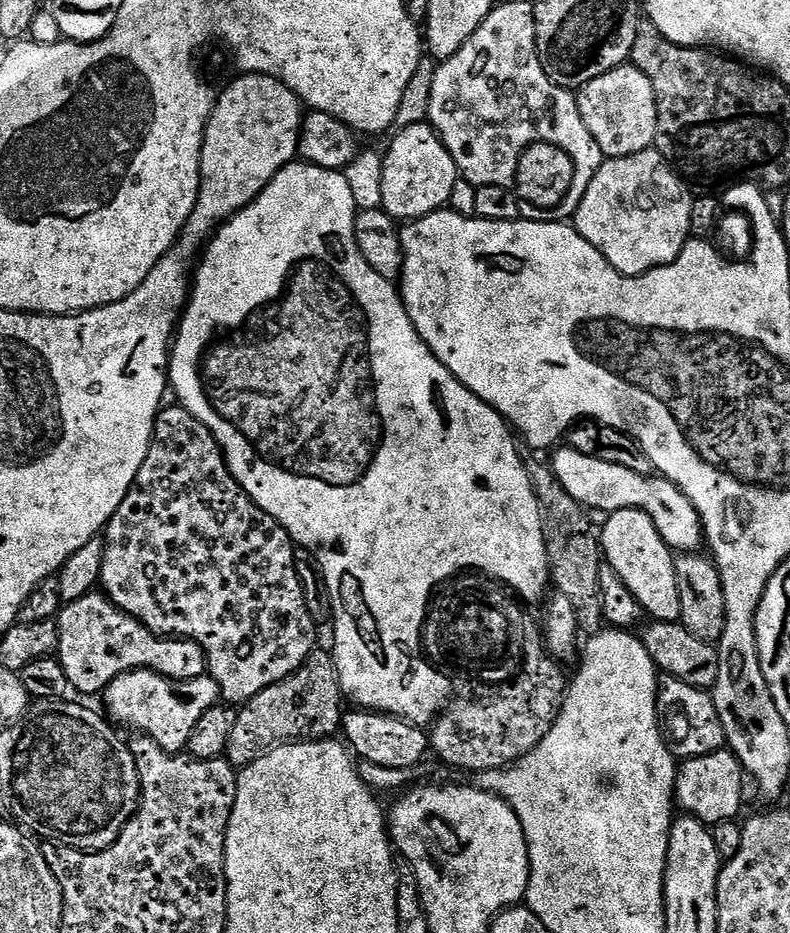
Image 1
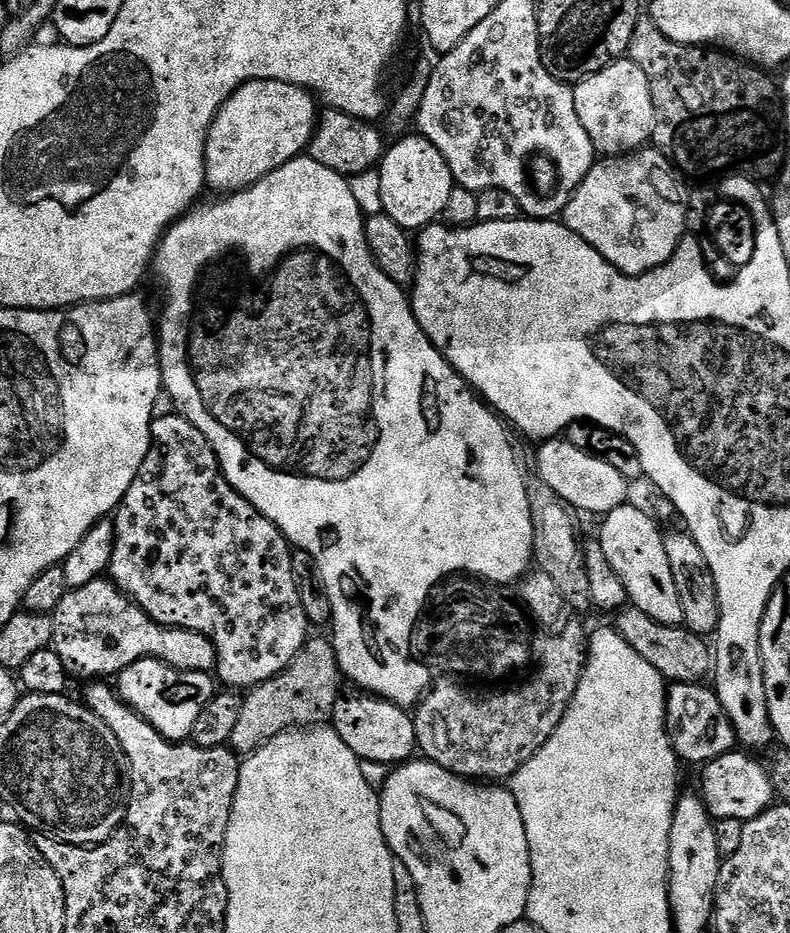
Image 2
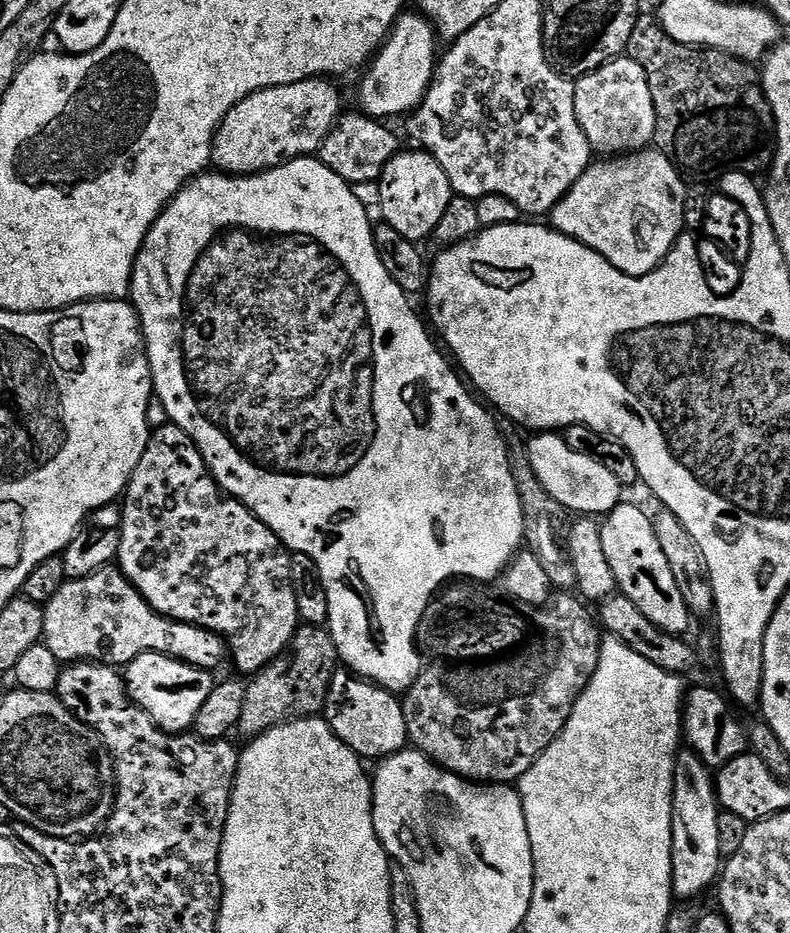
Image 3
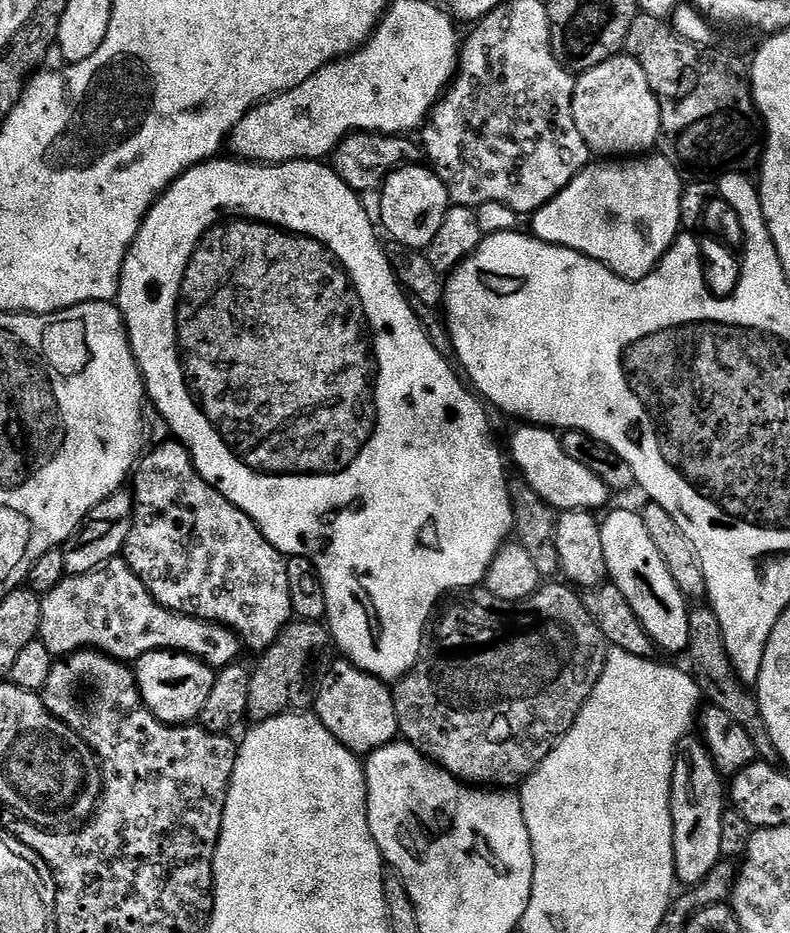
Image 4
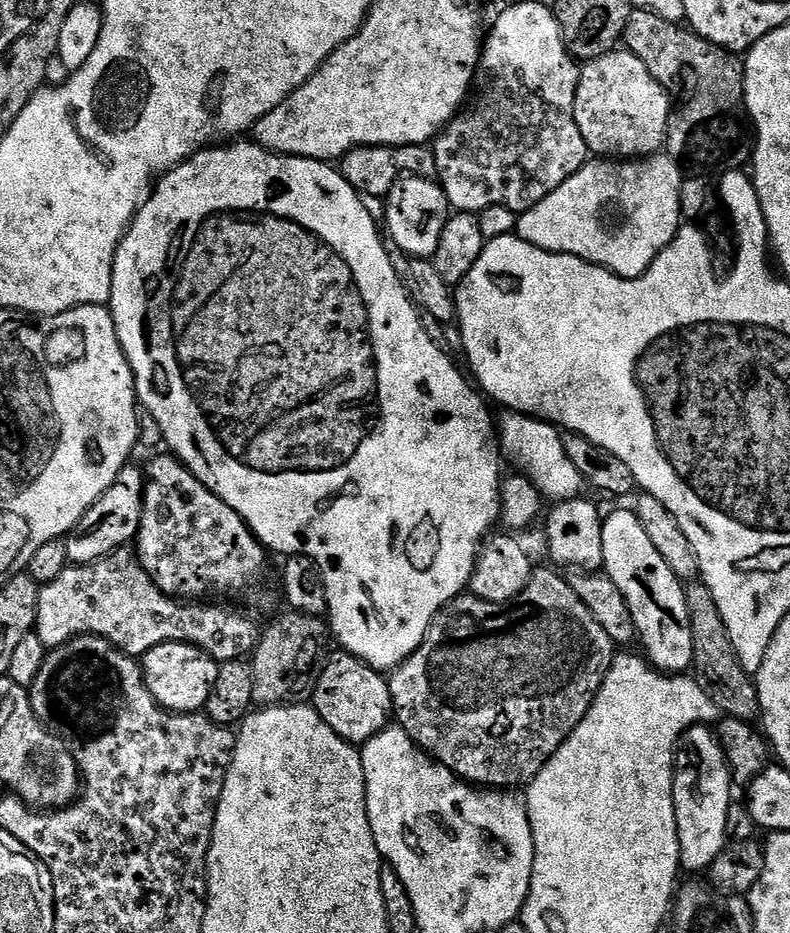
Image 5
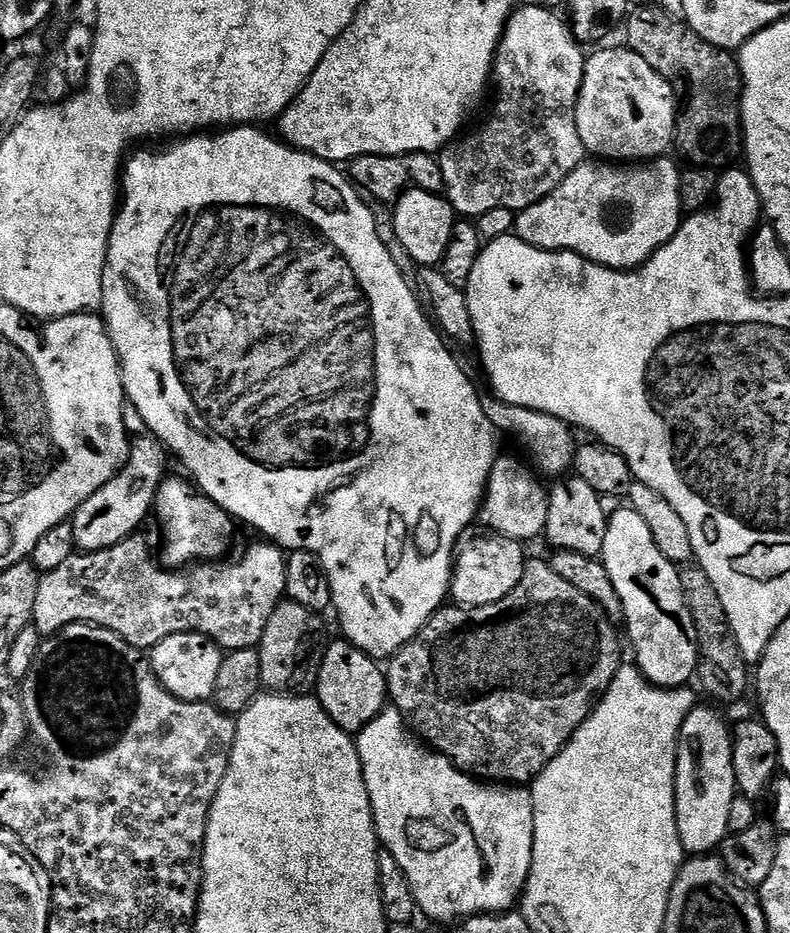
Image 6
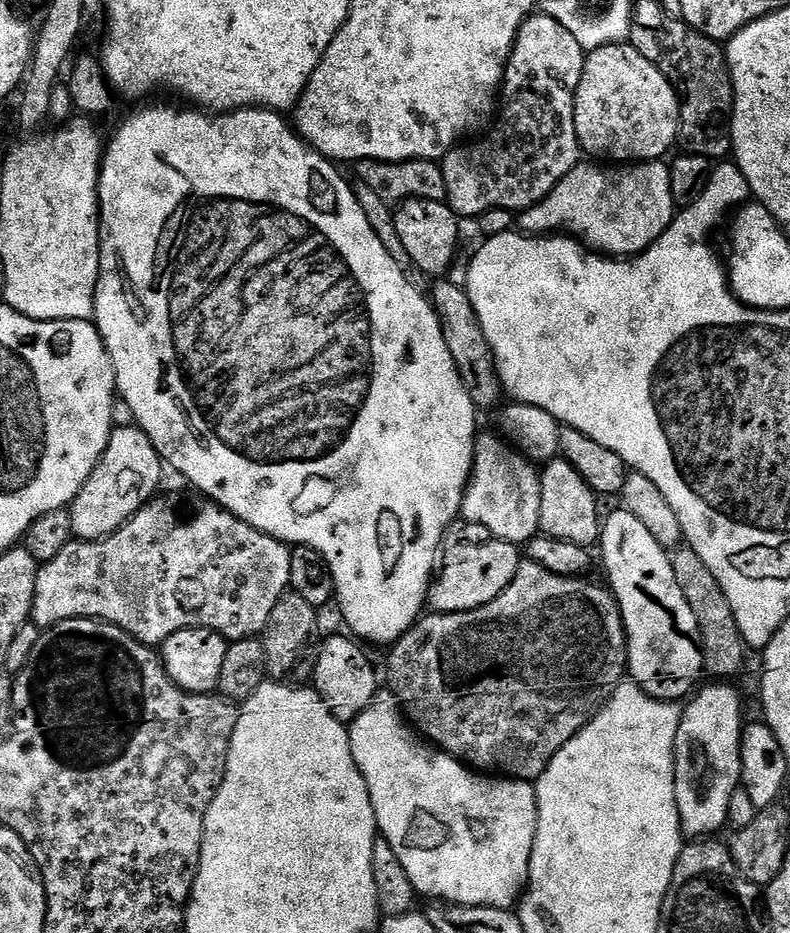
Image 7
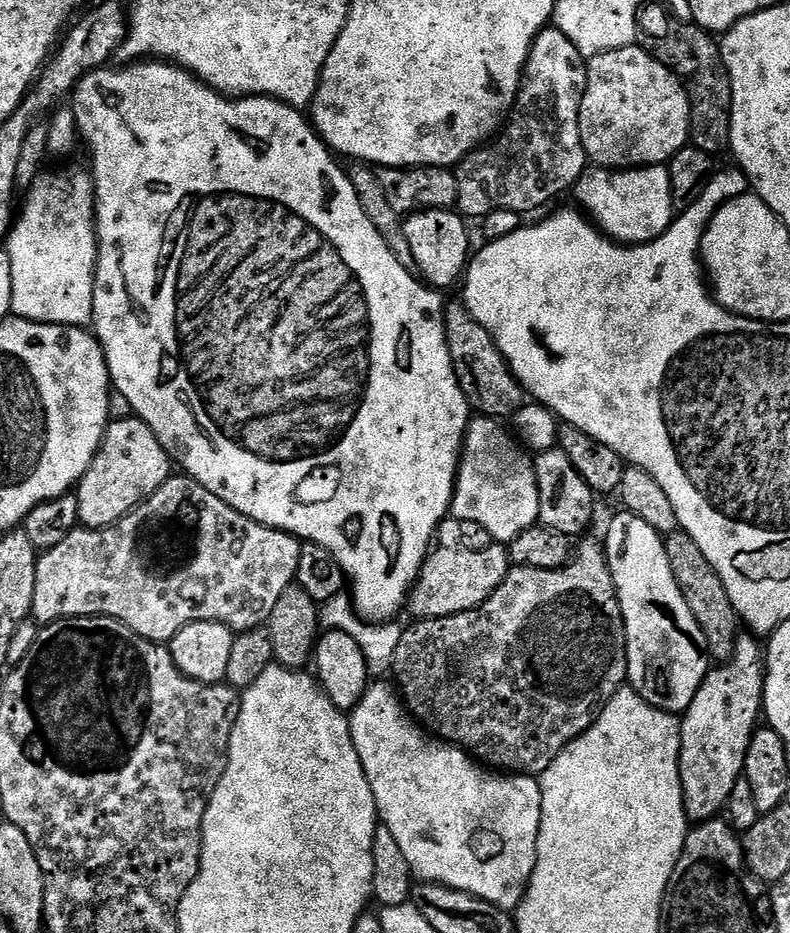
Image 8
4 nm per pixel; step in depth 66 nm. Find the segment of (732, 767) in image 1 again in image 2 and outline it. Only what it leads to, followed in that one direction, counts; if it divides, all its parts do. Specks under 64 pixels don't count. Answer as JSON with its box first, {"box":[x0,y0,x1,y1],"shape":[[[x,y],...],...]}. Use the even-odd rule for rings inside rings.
{"box":[698,750,774,822],"shape":[[[733,750],[714,758],[699,769],[698,795],[704,801],[706,810],[712,816],[713,821],[738,818],[747,822],[758,818],[758,814],[773,807],[774,793],[769,769],[763,763],[760,765],[752,756],[755,755],[744,750]]]}

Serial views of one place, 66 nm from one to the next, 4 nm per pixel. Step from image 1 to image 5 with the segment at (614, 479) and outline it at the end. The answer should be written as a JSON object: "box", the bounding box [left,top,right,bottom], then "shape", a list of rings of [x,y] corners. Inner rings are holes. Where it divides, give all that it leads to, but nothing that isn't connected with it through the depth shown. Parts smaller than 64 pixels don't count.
{"box":[498,410,586,502],"shape":[[[504,410],[498,416],[498,443],[503,455],[512,459],[513,469],[527,476],[540,494],[552,502],[571,500],[581,495],[580,487],[585,487],[586,481],[582,474],[570,462],[564,449],[564,437],[557,425],[547,420],[538,420],[524,412]]]}

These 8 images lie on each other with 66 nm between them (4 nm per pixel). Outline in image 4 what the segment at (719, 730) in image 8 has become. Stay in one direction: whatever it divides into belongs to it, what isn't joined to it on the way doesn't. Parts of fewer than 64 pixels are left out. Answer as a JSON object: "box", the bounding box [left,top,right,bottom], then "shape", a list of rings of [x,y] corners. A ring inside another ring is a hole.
{"box":[672,734,726,886],"shape":[[[689,734],[676,747],[676,760],[672,763],[672,829],[674,830],[674,866],[681,885],[695,886],[714,870],[721,860],[722,814],[726,810],[726,784],[714,766],[712,756],[699,735]]]}

